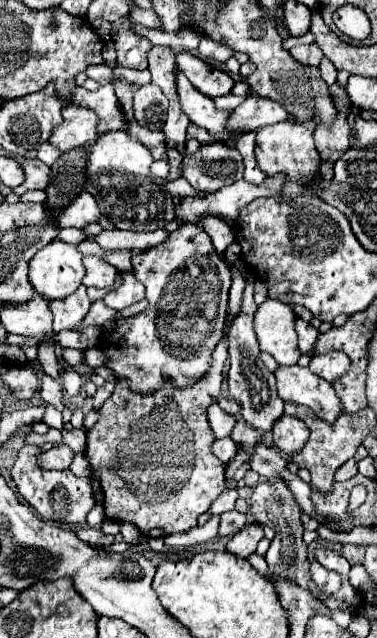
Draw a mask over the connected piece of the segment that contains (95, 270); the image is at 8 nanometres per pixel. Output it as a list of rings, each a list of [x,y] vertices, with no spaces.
[[[83,256],[83,264],[87,268],[87,274],[85,274],[82,284],[87,287],[113,288],[115,274],[117,274],[115,266],[103,262],[97,256]]]

